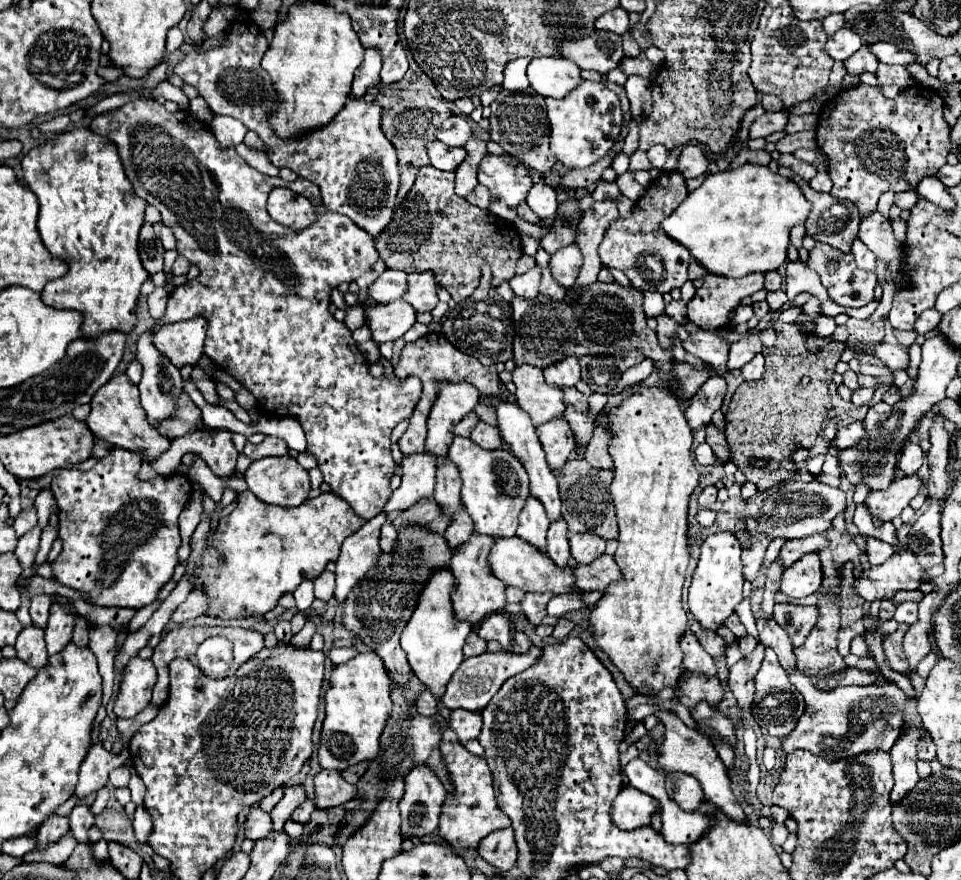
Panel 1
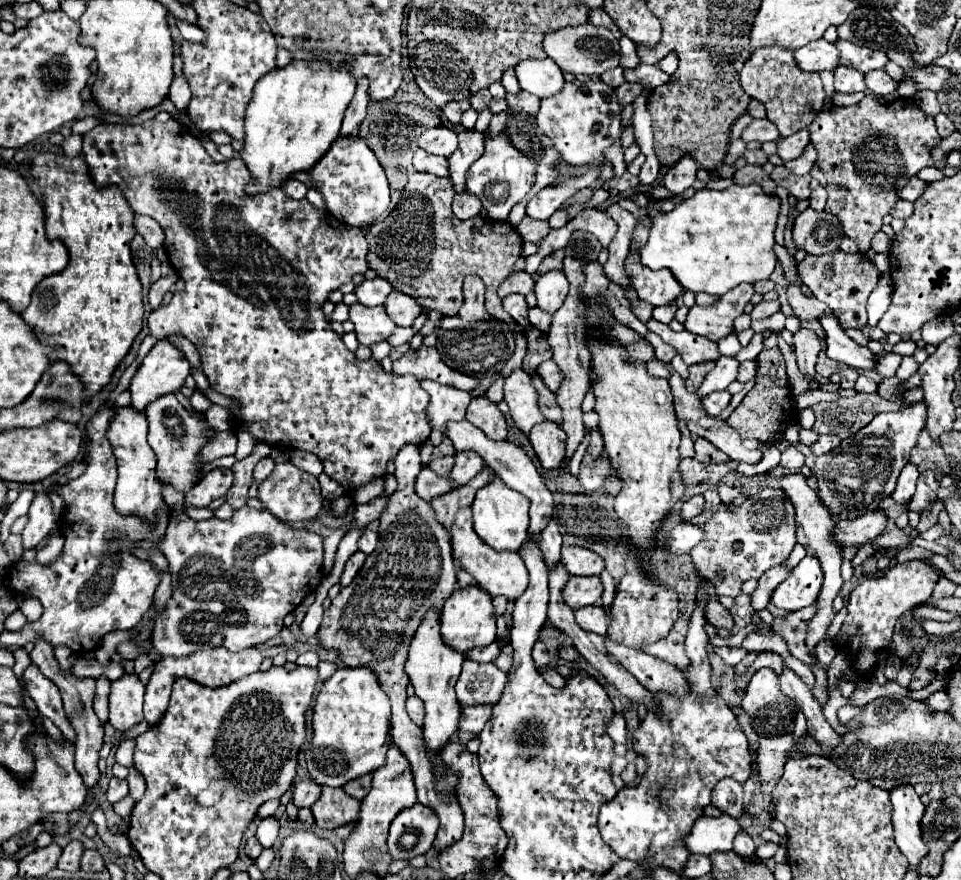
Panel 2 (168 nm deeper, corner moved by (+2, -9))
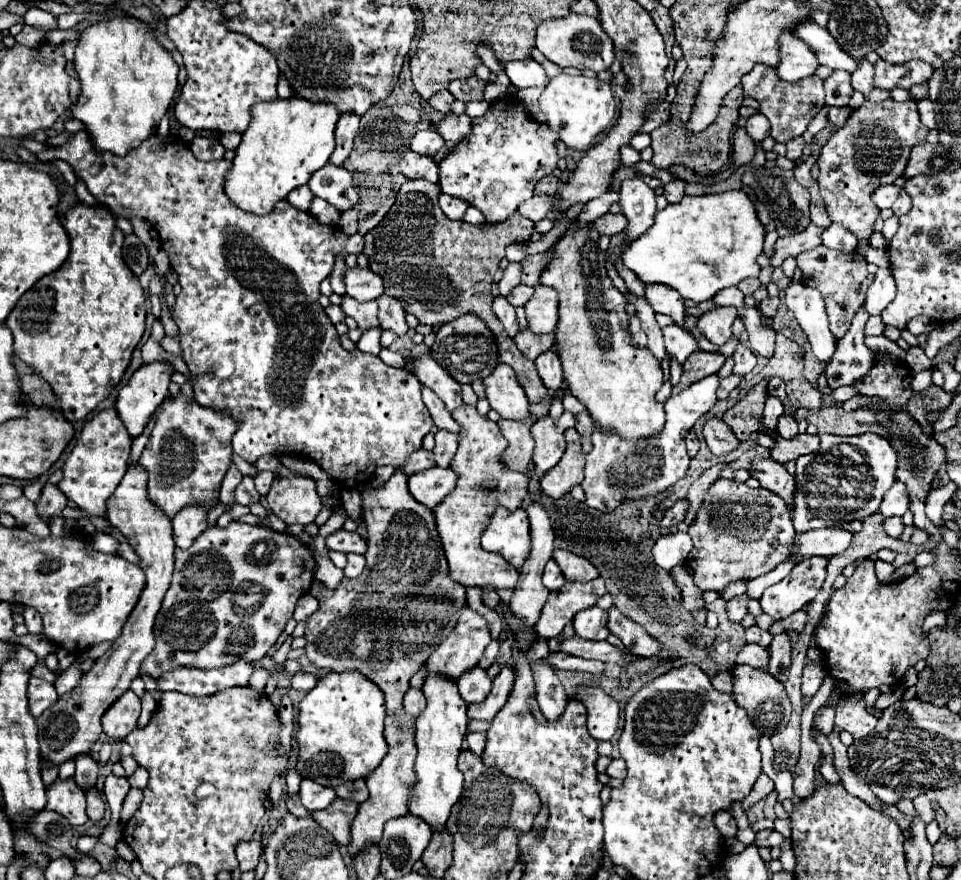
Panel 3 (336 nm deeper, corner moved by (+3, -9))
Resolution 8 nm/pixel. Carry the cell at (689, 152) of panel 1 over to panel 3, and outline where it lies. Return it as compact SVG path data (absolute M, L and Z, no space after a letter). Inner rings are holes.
M675 178L675 180L671 180L669 184L665 184L665 198L667 198L671 204L679 202L679 200L685 196L685 188L687 188L687 182L681 180L681 178Z

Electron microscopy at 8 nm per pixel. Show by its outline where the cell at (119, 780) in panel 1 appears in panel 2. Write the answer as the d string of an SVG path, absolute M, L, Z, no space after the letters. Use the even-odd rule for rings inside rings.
M110 778L110 784L108 784L108 790L106 790L106 798L110 804L122 800L124 796L128 796L128 784L126 780L118 780L118 778Z

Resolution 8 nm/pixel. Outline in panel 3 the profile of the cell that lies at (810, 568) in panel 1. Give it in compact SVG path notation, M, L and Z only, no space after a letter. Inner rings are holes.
M811 556L799 562L789 576L769 586L761 596L761 608L775 620L783 620L809 604L821 590L825 580L827 558Z

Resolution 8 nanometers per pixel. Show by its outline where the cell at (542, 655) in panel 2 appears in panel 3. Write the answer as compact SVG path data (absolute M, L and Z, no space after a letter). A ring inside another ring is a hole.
M533 660L531 662L533 674L535 674L535 686L537 686L537 702L547 720L557 720L567 704L567 694L555 674L555 670L545 664L545 660Z

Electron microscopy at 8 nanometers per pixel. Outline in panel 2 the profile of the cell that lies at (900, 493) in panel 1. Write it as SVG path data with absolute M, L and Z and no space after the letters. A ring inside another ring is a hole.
M866 510L856 520L838 520L834 526L834 542L838 546L860 546L876 538L886 526L886 514L882 510Z

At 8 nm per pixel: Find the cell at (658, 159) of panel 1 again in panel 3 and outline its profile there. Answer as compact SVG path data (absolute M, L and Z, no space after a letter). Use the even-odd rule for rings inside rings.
M635 176L635 178L621 182L619 194L621 194L619 204L629 222L625 228L625 232L627 232L625 242L631 242L631 240L639 238L653 224L653 214L657 212L655 210L655 192L651 186L647 186L643 182L641 176Z

